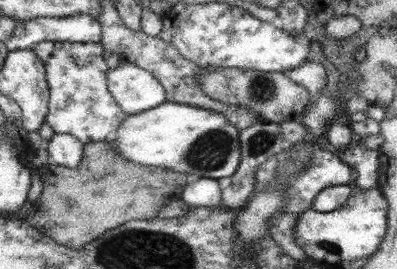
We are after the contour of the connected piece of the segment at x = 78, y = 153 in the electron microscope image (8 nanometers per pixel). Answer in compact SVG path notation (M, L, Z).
M55 133L46 145L50 153L50 164L76 169L84 162L85 143L75 135Z

